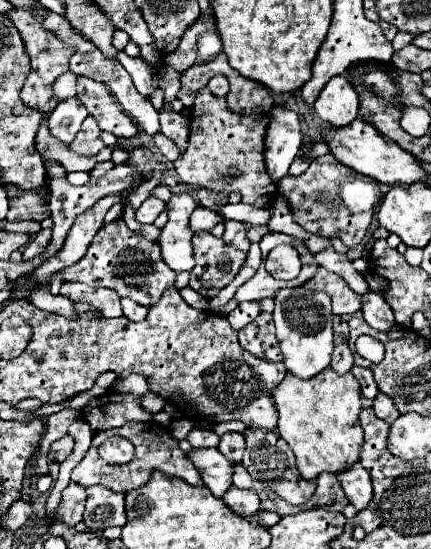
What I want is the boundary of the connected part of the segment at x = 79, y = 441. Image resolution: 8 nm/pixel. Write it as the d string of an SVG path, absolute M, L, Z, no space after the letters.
M79 418L73 422L68 428L68 434L74 439L74 447L72 454L62 462L60 466L60 476L52 488L52 494L46 502L46 512L52 512L56 510L56 506L60 504L60 494L62 490L70 484L70 472L74 470L74 466L84 458L84 454L88 452L90 448L90 442L92 442L92 434L90 434L90 426L86 424L83 418Z

